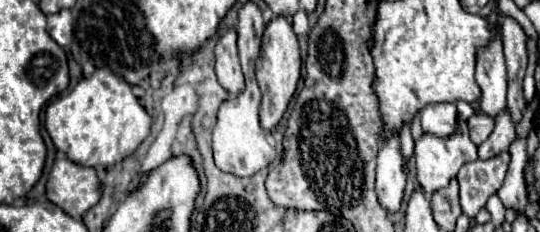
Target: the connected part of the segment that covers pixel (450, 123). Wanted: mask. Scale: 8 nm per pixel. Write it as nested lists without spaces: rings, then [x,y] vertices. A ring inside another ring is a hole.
[[[433,103],[421,111],[423,133],[451,137],[457,129],[457,107],[451,103]]]

